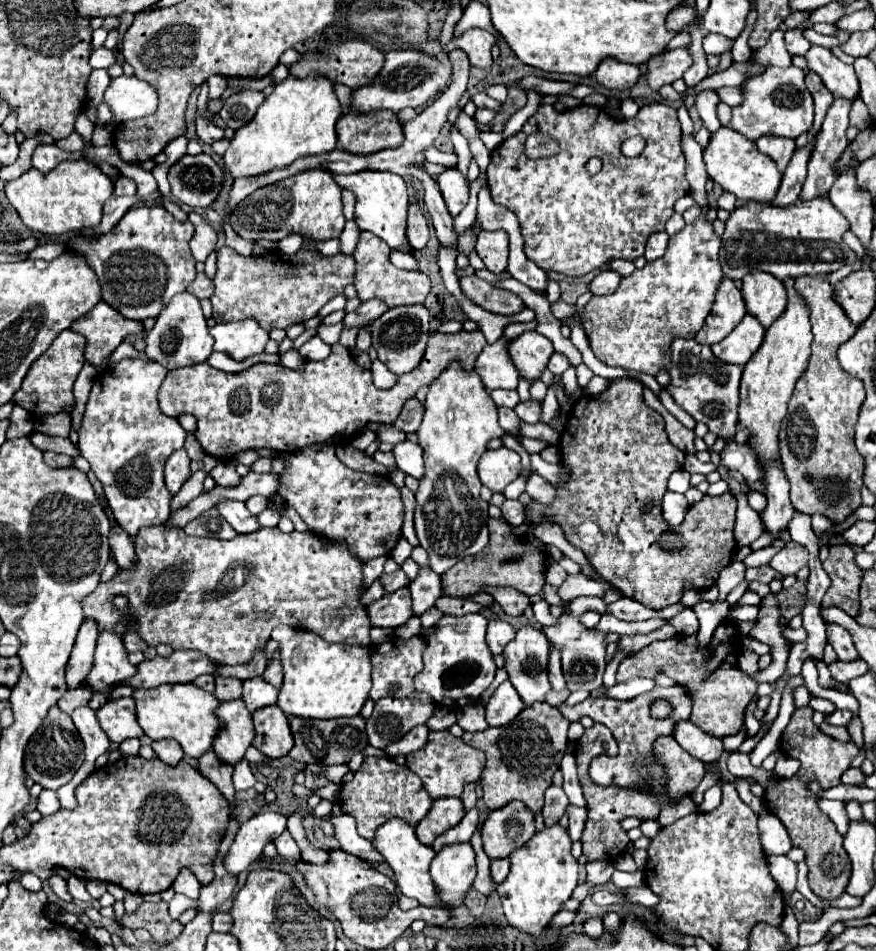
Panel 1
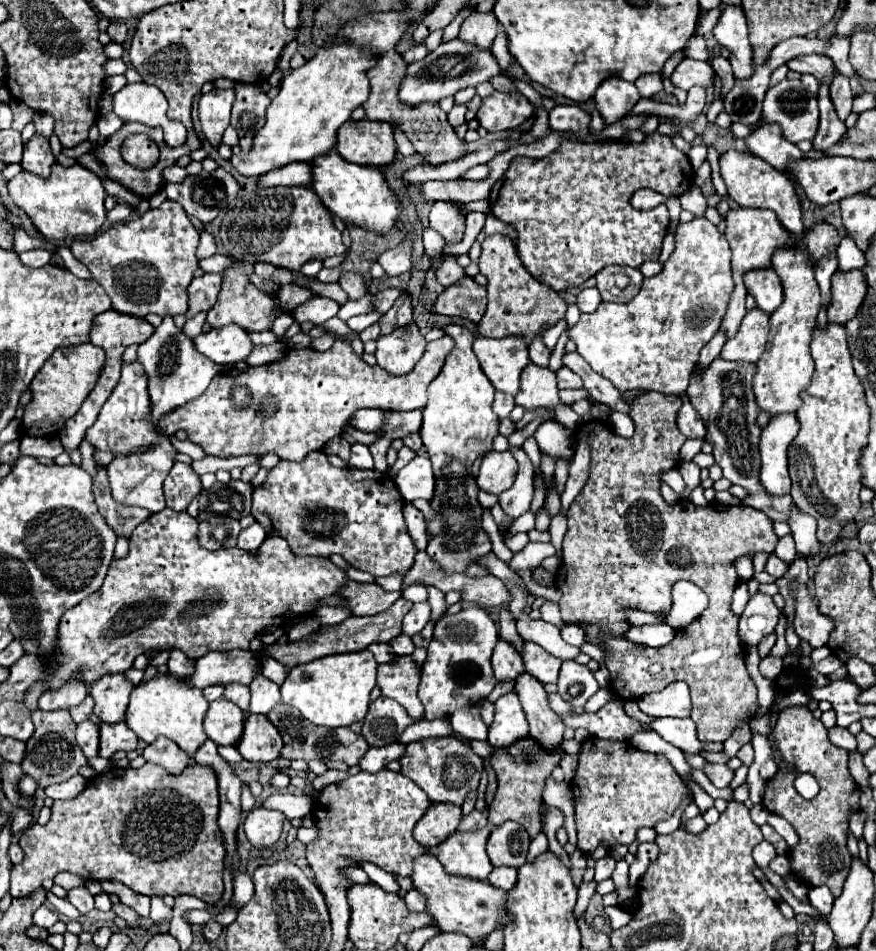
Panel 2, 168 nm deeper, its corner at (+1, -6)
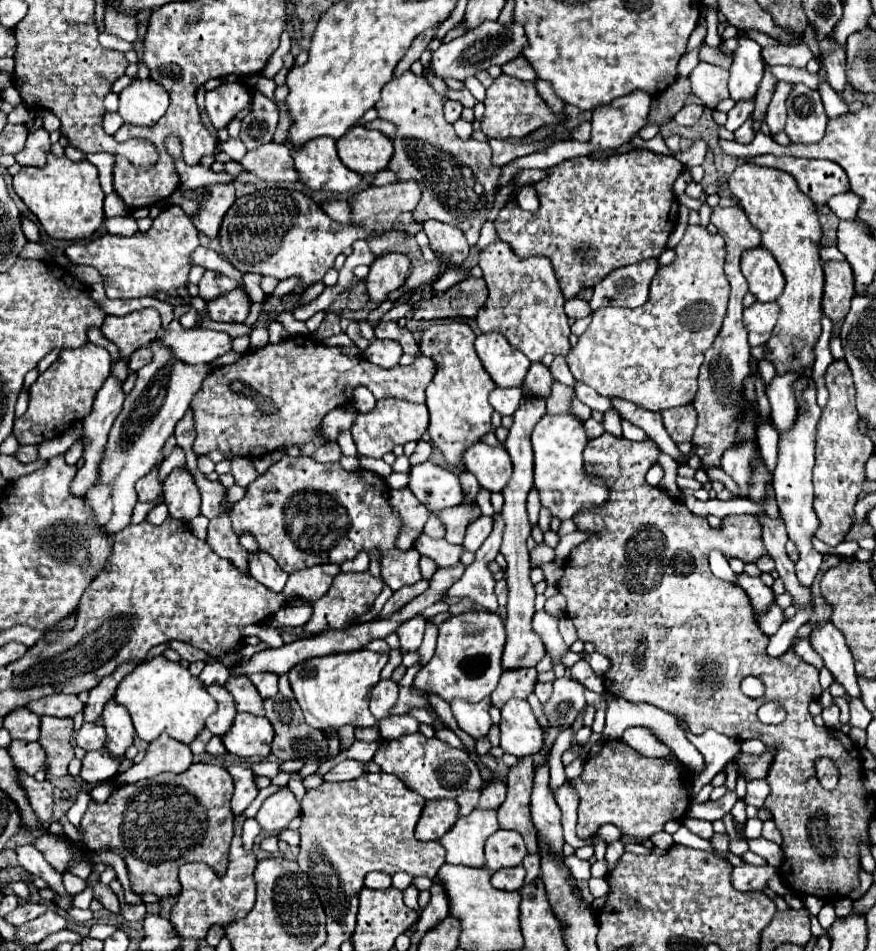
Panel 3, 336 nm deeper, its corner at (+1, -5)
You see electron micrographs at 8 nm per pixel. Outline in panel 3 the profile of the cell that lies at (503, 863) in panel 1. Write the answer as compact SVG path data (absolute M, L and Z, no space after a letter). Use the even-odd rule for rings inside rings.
M502 868L492 874L492 886L498 890L520 890L524 886L524 868Z

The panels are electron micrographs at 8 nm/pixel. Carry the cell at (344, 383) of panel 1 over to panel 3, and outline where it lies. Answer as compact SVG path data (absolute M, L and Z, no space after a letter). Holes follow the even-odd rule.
M292 336L280 344L268 344L260 350L252 350L232 366L214 368L206 376L200 392L194 396L194 402L190 406L196 426L196 440L192 444L194 454L202 456L218 450L228 456L256 458L272 454L276 450L288 450L292 446L298 446L300 456L312 456L322 444L328 442L320 432L324 416L334 408L350 406L352 392L358 386L368 388L376 400L400 398L416 404L424 402L426 386L432 382L432 376L436 374L436 362L432 358L422 354L410 366L394 366L386 370L374 366L372 362L366 362L366 358L362 356L348 356L342 350L342 346L326 346L310 336Z

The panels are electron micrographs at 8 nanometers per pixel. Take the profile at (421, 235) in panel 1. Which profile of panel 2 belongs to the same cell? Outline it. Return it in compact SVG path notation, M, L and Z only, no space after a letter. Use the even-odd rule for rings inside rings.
M410 237L404 239L404 243L396 245L394 249L384 251L378 257L378 263L382 265L382 269L388 277L396 277L396 275L410 271L412 269L412 241L410 241Z

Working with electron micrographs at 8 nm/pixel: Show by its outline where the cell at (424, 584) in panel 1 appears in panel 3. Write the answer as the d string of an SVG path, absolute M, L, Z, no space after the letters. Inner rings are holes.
M414 616L410 620L406 620L398 630L398 638L400 638L400 648L402 650L410 650L416 652L422 644L422 636L424 636L424 626L426 626L426 618L424 616Z

